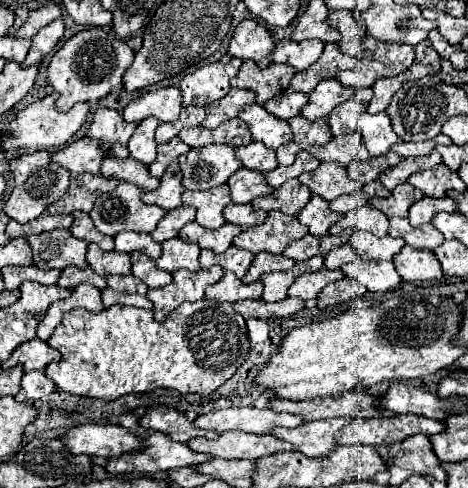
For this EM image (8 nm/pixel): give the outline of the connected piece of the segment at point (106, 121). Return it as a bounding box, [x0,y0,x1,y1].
[87,108,137,158]

